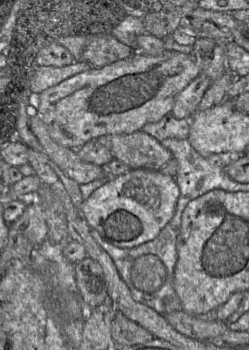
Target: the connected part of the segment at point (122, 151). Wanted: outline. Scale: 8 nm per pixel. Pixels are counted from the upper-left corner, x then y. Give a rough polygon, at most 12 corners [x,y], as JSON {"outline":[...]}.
{"outline":[[143,130],[97,138],[130,169],[160,171],[173,154]]}

